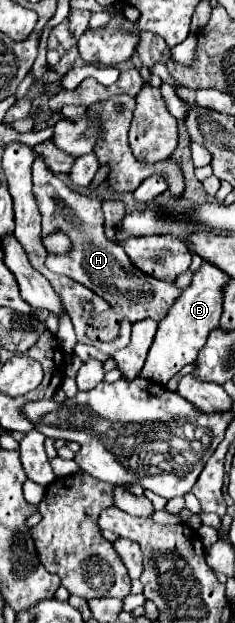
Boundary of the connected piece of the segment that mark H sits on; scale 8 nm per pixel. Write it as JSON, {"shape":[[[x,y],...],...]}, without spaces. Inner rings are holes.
{"shape":[[[36,156],[32,166],[34,176],[34,196],[38,200],[38,208],[42,214],[42,236],[50,236],[50,232],[66,232],[74,244],[74,252],[66,252],[66,256],[54,256],[52,252],[46,254],[46,268],[56,274],[64,274],[80,284],[84,284],[90,290],[98,290],[102,298],[112,306],[112,312],[102,312],[94,320],[88,322],[86,336],[90,340],[98,342],[110,342],[116,340],[120,322],[126,318],[132,324],[138,320],[152,318],[160,322],[170,306],[174,304],[174,298],[182,294],[182,290],[174,282],[162,282],[154,280],[152,276],[142,274],[142,270],[134,268],[130,258],[126,256],[124,248],[110,242],[104,236],[104,216],[102,216],[102,202],[98,198],[82,196],[68,188],[62,180],[58,180],[56,174],[52,174],[44,160]],[[150,296],[152,300],[146,300]],[[122,298],[130,298],[130,304],[124,304]]]}

